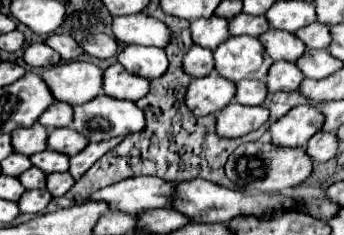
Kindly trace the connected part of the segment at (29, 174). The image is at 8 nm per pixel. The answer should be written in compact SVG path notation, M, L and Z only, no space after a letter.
M30 167L28 171L24 171L18 179L26 189L44 189L46 187L46 175L36 167Z

